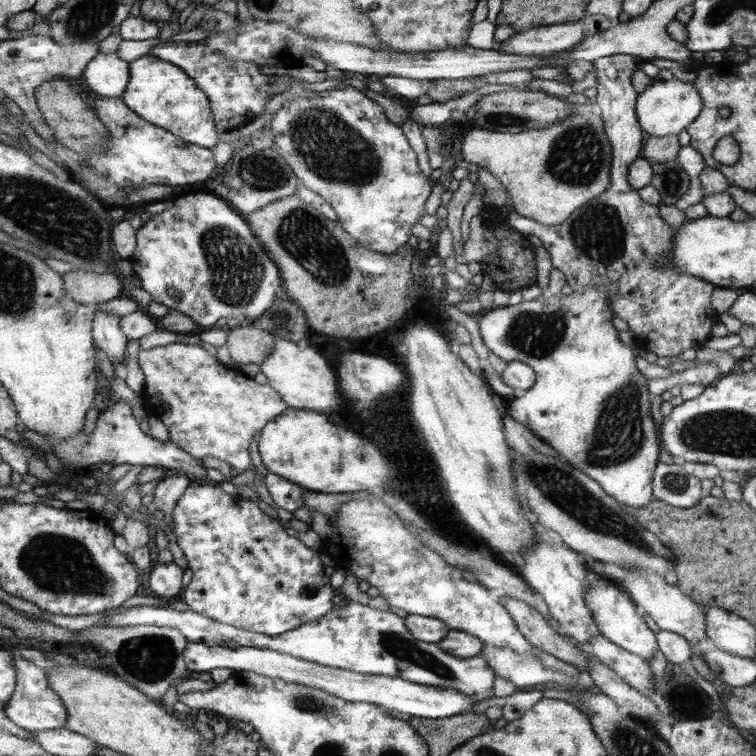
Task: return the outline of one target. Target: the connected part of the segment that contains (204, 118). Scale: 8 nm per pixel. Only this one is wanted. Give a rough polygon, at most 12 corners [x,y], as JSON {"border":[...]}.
{"border":[[129,63],[121,99],[186,142],[218,145],[209,96],[177,64]]}

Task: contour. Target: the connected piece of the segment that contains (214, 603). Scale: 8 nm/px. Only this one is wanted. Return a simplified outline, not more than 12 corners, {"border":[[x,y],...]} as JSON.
{"border":[[196,480],[171,520],[191,611],[268,636],[334,611],[318,552]]}

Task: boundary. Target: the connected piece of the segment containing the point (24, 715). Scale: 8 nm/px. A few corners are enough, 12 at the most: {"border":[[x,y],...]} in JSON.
{"border":[[16,646],[18,686],[3,711],[30,733],[65,727],[46,673]]}

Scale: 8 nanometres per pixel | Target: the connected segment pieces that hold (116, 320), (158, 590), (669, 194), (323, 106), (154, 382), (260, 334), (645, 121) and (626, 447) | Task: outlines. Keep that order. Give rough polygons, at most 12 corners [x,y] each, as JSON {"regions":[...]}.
{"regions":[[[96,313],[94,338],[112,364],[126,362],[121,318]],[[174,562],[152,568],[148,588],[173,599],[182,590],[182,572]],[[677,159],[654,162],[651,184],[662,205],[674,205],[690,186]],[[359,89],[287,101],[278,154],[362,247],[404,249],[432,182]],[[199,344],[145,350],[142,395],[170,442],[252,466],[290,406]],[[254,328],[229,330],[226,346],[239,365],[262,364],[274,336]],[[657,80],[637,98],[646,136],[688,129],[704,100],[691,82]],[[607,285],[480,315],[537,375],[507,415],[626,507],[654,499],[649,380]]]}

